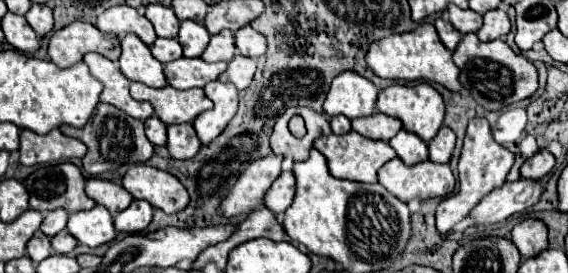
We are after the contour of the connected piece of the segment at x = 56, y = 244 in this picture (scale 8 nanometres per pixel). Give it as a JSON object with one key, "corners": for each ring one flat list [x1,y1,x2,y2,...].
{"corners":[[63,229,63,231,59,231,59,235,55,235,55,237,51,239,51,245,53,245,55,253,67,255,67,253,71,253,71,251,75,249,77,239,75,239,67,229]]}

